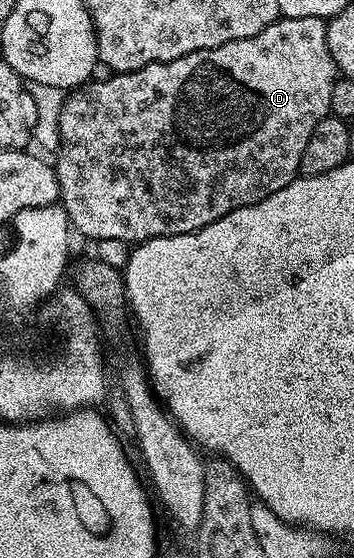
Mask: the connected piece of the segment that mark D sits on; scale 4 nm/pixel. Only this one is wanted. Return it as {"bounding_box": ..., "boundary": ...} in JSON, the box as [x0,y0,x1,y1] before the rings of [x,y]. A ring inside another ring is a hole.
{"bounding_box":[53,17,337,243],"boundary":[[[283,17],[275,21],[265,31],[249,39],[237,39],[221,47],[205,51],[193,51],[181,59],[149,63],[137,71],[107,75],[104,81],[92,79],[66,94],[61,107],[61,127],[59,128],[59,162],[53,168],[59,184],[59,201],[67,212],[70,228],[83,237],[92,237],[95,243],[105,239],[117,239],[128,243],[142,243],[154,237],[176,237],[195,233],[209,223],[217,223],[229,211],[256,205],[269,195],[281,191],[289,182],[300,176],[299,164],[305,152],[305,143],[321,119],[331,111],[333,83],[337,79],[335,61],[331,58],[327,42],[327,21],[321,17]]]}

